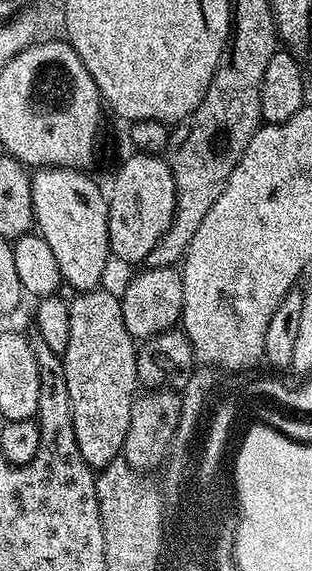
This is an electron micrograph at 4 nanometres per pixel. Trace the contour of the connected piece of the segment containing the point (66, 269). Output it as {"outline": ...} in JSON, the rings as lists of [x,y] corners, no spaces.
{"outline":[[[42,167],[31,172],[32,204],[36,218],[35,230],[50,245],[58,260],[61,280],[77,292],[95,291],[108,267],[108,199],[100,187],[84,175],[83,170],[71,167]]]}

